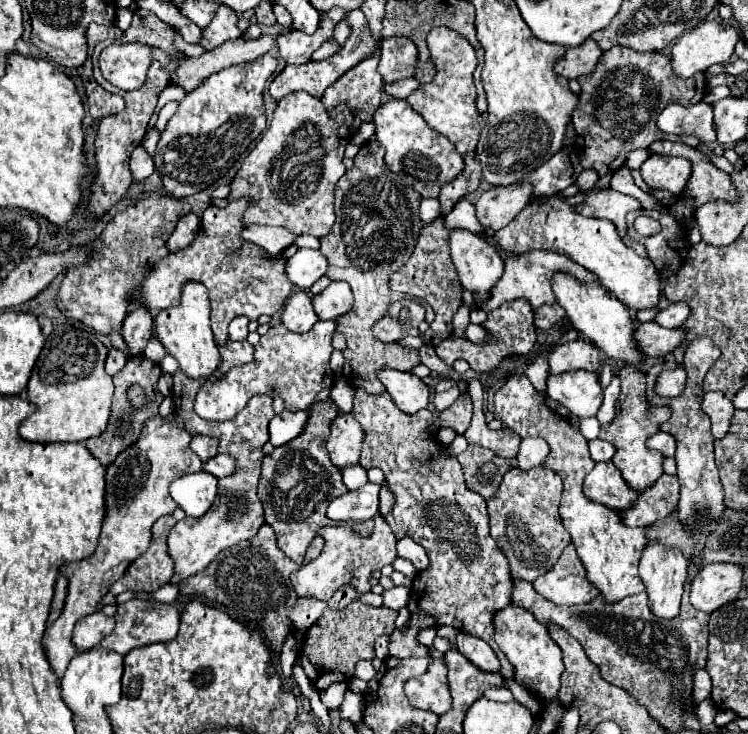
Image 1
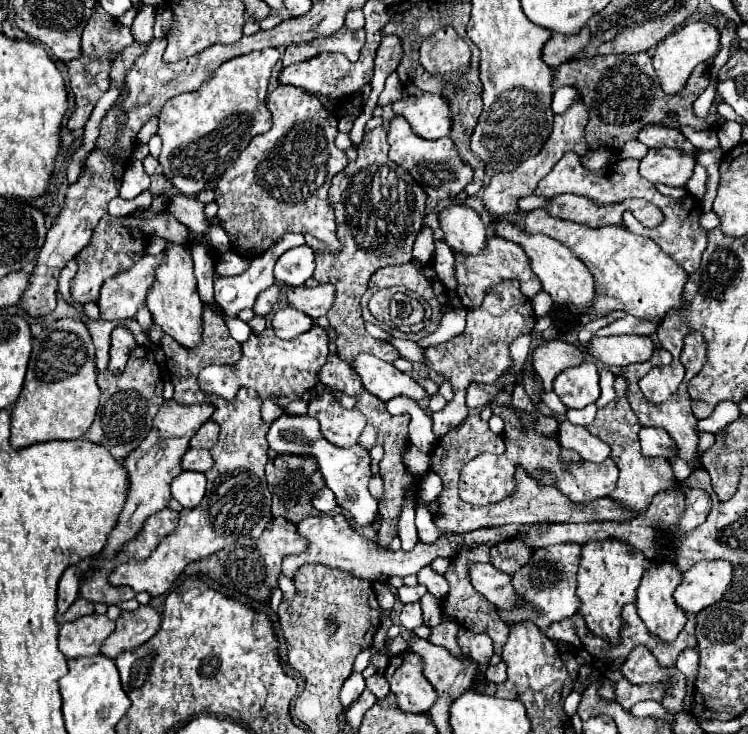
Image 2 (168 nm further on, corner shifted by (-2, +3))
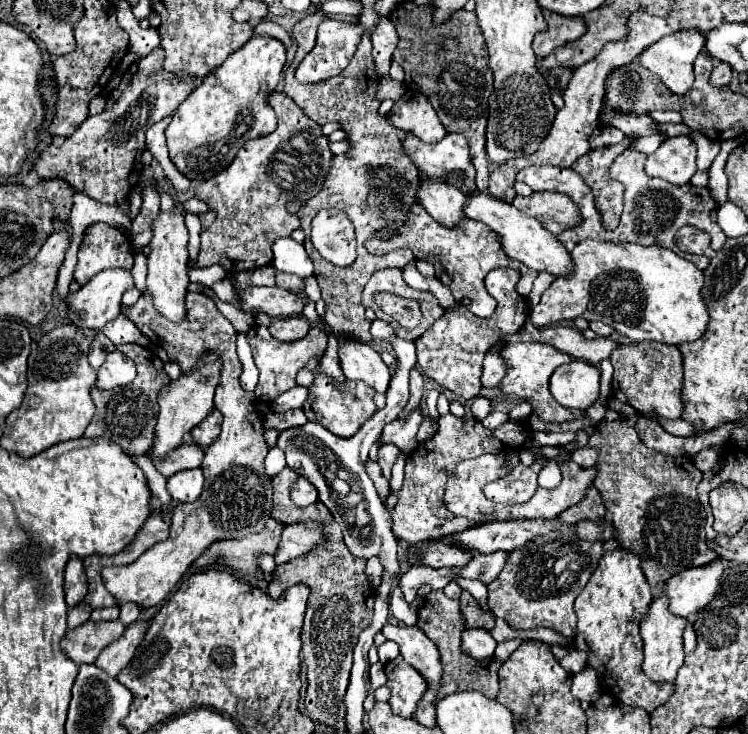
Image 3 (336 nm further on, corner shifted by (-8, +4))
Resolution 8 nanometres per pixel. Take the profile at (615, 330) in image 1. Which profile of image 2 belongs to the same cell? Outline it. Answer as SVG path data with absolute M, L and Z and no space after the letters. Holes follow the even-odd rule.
M506 218L496 222L496 234L510 240L510 242L516 242L516 244L524 246L524 252L530 258L534 274L540 278L542 288L552 296L552 300L558 306L574 304L578 308L588 308L588 306L594 304L594 300L596 300L596 284L594 284L592 272L564 244L560 244L558 240L554 240L554 238L550 238L546 234L528 234L528 232L524 232L520 228L520 224L516 224L514 220L506 220Z

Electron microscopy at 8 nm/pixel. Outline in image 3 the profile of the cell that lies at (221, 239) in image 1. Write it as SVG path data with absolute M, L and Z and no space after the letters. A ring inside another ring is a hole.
M106 269L68 295L66 313L70 317L76 309L84 311L86 321L80 319L80 327L100 329L120 315L120 299L132 287L134 281L128 269Z

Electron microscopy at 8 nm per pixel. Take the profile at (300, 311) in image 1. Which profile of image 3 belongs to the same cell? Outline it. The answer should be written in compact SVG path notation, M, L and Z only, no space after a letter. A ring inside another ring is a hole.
M284 317L284 319L274 319L268 325L268 331L272 333L274 339L278 341L298 341L306 337L310 325L304 317Z

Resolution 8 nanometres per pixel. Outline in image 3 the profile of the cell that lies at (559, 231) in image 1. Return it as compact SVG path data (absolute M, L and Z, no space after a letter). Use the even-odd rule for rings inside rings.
M582 241L574 247L574 251L570 253L572 255L572 263L574 263L574 269L570 273L570 277L558 277L540 297L540 303L536 307L532 307L530 311L530 317L532 317L532 323L536 327L546 327L546 325L552 325L556 321L564 321L564 319L572 319L572 317L584 317L586 321L602 321L606 325L610 325L612 329L616 329L618 333L622 333L624 337L628 337L630 341L658 341L658 343L668 343L668 345L682 345L682 343L688 343L688 341L696 341L704 335L706 331L706 325L708 325L708 309L702 301L702 271L696 269L694 263L678 257L676 253L670 253L670 249L662 249L662 247L642 247L642 245L630 245L630 243L618 243L614 245L612 241Z

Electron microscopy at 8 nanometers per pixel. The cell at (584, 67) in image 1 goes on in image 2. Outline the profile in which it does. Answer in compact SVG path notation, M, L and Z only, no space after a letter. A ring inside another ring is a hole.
M586 26L580 30L580 34L574 34L572 38L554 34L544 46L544 62L548 62L548 66L556 68L562 62L572 60L578 52L582 52L588 46L588 42L590 42L590 30Z

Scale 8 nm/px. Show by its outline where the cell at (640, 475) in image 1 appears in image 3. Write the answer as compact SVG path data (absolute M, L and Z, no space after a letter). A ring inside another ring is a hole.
M610 397L606 417L596 425L588 447L598 449L594 487L602 493L604 507L610 511L614 539L620 549L644 559L640 563L642 573L654 587L688 567L708 565L718 555L706 545L704 537L706 513L696 495L702 471L696 469L690 457L672 457L642 445L638 433L634 433L638 417L640 413L634 407ZM654 559L664 559L664 569L662 561Z

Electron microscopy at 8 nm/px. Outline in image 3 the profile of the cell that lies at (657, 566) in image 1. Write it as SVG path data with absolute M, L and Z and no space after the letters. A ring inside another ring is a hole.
M660 595L650 603L648 617L640 625L640 635L644 641L644 663L642 671L646 677L654 683L672 683L676 679L678 669L682 667L684 661L684 647L682 647L682 629L686 627L686 619L674 617L666 609L666 595Z

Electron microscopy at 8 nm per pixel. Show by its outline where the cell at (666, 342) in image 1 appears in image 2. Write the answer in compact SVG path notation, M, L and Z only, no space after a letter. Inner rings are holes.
M608 336L590 340L588 352L610 366L628 366L636 362L646 362L656 350L656 344L650 336Z

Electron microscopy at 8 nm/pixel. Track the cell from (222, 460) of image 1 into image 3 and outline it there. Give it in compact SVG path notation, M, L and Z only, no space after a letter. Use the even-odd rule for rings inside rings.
M182 443L178 445L176 449L172 449L164 459L160 461L152 461L156 471L164 477L170 477L182 469L194 469L194 467L200 467L202 465L202 457L204 457L204 451L194 445L194 443Z

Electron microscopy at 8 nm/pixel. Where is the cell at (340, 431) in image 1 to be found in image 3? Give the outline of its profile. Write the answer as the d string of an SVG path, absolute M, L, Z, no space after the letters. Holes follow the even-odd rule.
M314 357L306 365L314 373L314 381L308 387L310 393L308 393L308 399L304 401L302 409L304 409L304 413L310 421L318 421L330 433L334 433L338 437L352 437L362 427L362 423L368 421L376 411L376 405L372 401L374 389L370 389L362 381L342 381L342 383L338 383L336 379L328 377L326 373L318 373L316 371L318 363L320 363L320 357Z

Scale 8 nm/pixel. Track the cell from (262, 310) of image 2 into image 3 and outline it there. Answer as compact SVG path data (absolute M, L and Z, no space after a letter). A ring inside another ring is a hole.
M278 271L276 273L276 285L282 287L282 289L286 289L286 291L302 293L304 295L304 281L300 277L294 277L294 275L288 275L288 273Z

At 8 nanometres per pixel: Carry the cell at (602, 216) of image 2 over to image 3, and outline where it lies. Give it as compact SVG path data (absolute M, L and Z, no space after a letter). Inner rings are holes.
M532 193L530 197L516 195L512 205L522 213L536 217L550 233L560 233L578 223L578 207L562 193Z

